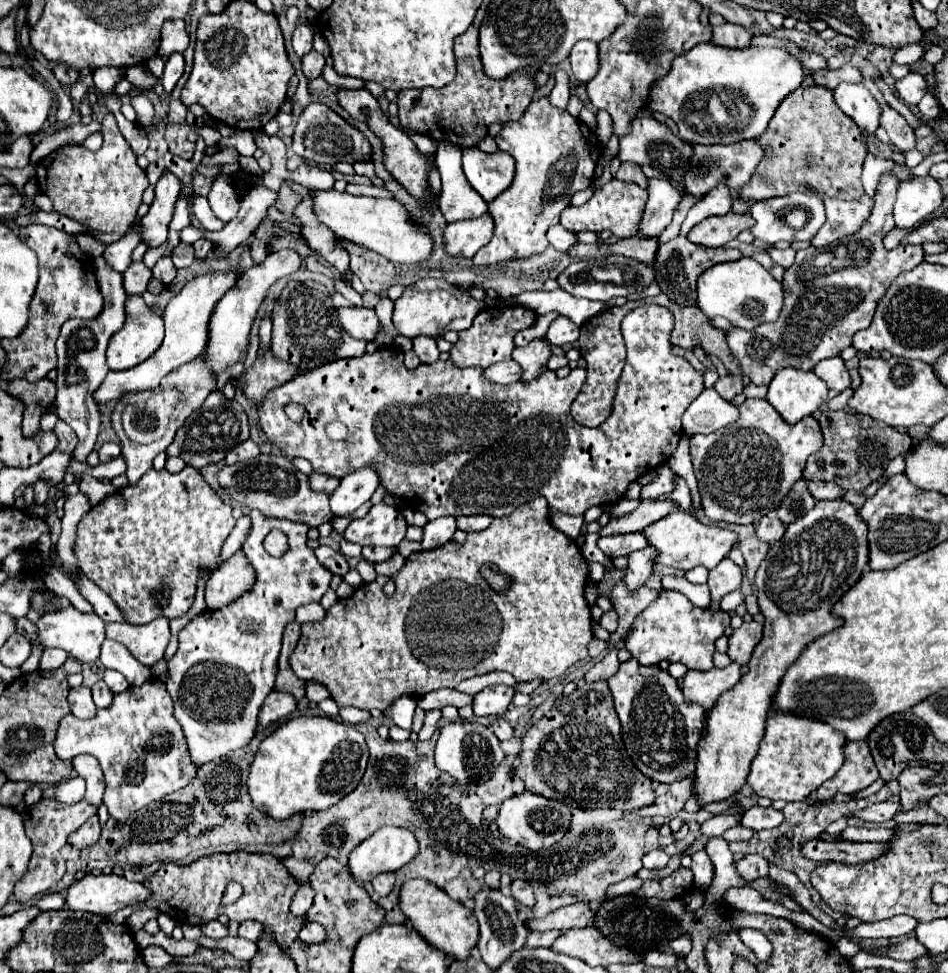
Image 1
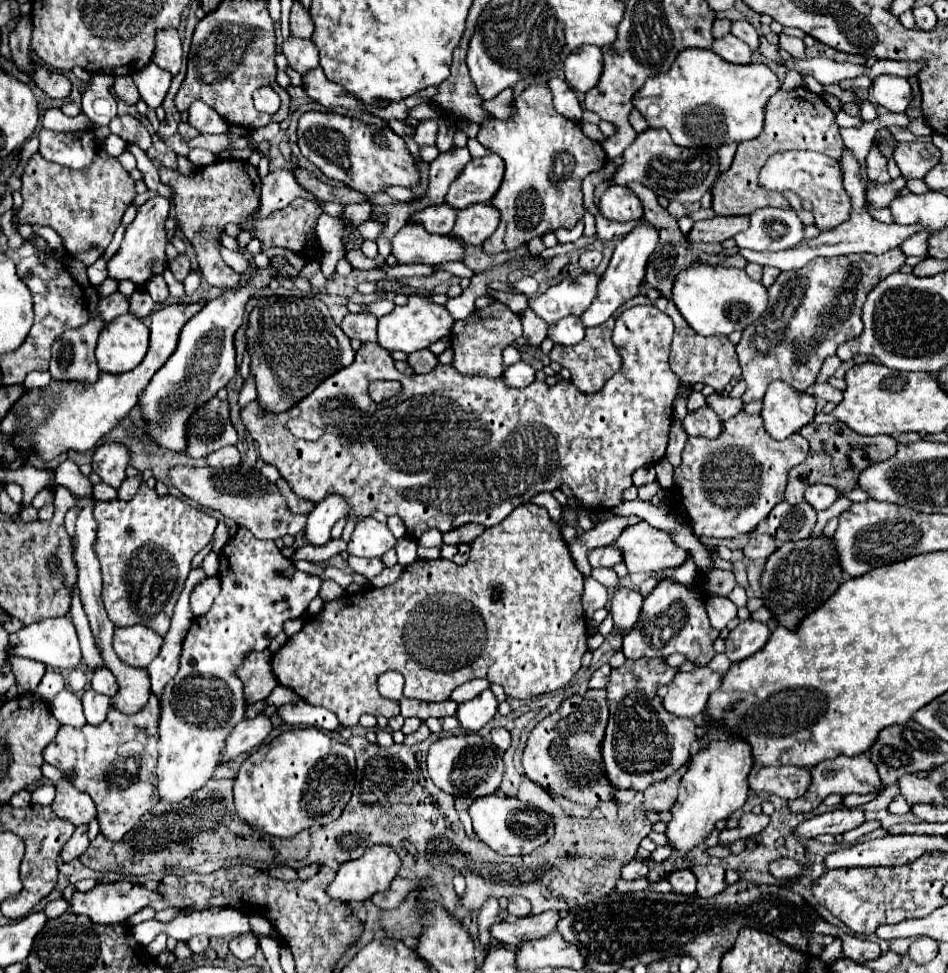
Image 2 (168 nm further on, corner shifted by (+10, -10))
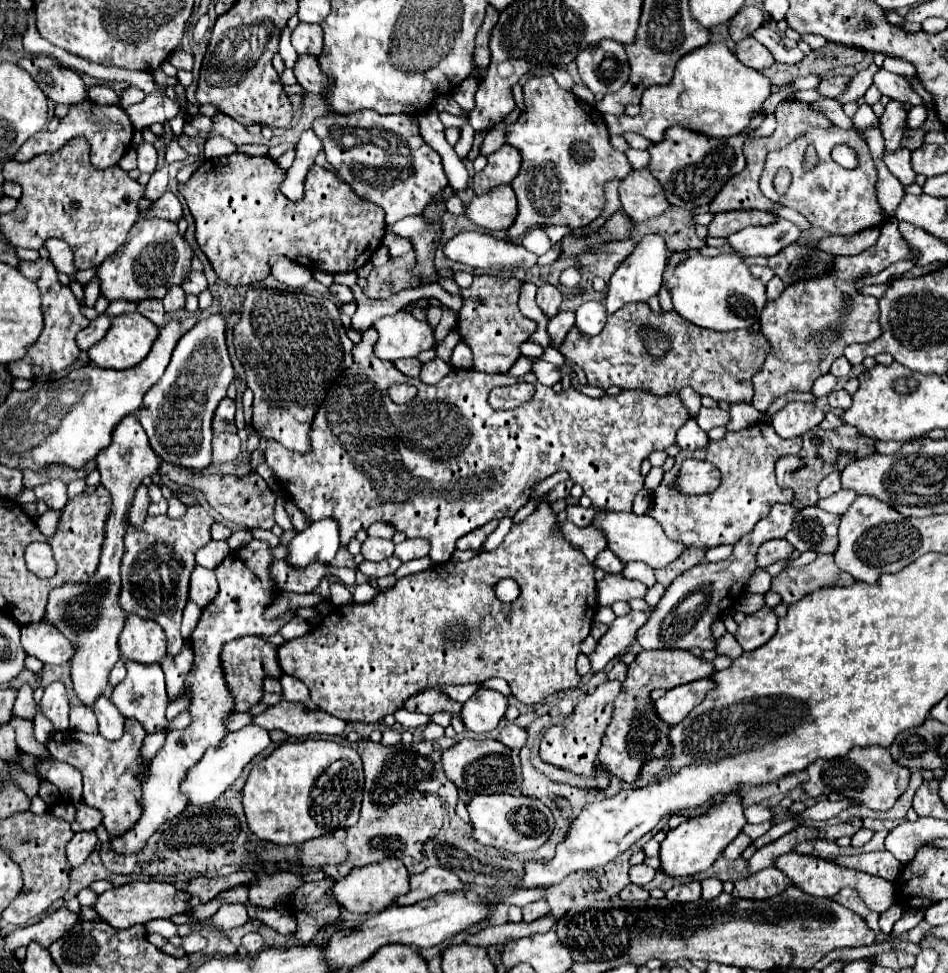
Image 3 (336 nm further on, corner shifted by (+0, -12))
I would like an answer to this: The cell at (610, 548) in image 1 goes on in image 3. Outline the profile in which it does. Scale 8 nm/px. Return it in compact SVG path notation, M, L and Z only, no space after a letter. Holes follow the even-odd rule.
M604 549L596 559L594 559L594 565L598 569L602 569L604 573L622 573L624 569L624 563L610 551L610 549Z

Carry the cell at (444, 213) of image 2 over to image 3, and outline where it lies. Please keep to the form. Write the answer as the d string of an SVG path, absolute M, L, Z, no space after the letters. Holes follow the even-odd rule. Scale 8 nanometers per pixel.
M412 215L400 219L400 223L388 227L390 233L398 237L412 239L416 251L416 265L410 269L414 277L426 279L428 283L438 281L438 271L434 267L434 253L440 239L440 225L428 225L422 215Z

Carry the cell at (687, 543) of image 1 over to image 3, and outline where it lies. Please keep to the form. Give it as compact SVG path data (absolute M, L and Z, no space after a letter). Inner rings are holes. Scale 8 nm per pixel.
M598 513L592 523L596 529L600 529L608 541L608 549L622 561L644 561L652 569L662 569L670 565L678 555L684 551L684 547L672 539L666 537L664 529L656 519L650 515L636 515L636 513Z

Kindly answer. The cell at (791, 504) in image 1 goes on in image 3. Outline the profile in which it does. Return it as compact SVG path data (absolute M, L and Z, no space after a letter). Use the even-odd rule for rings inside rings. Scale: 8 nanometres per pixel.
M806 507L796 515L786 539L798 551L816 551L818 555L834 553L838 547L840 519L818 507Z

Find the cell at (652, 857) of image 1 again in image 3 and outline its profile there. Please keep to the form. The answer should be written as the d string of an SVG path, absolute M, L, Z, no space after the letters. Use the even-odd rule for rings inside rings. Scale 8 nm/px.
M644 863L630 867L630 881L632 881L634 885L638 885L638 887L648 885L648 883L654 879L654 875L656 875L656 871L650 869L650 867L646 867Z

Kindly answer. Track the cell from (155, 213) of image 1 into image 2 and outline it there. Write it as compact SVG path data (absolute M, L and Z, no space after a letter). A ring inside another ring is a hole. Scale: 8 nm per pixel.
M152 197L148 199L136 213L136 219L128 225L124 233L124 241L118 249L118 253L108 261L108 275L122 281L130 279L136 285L146 283L152 275L162 273L164 269L164 251L166 251L166 229L164 223L170 215L170 201L164 197Z

